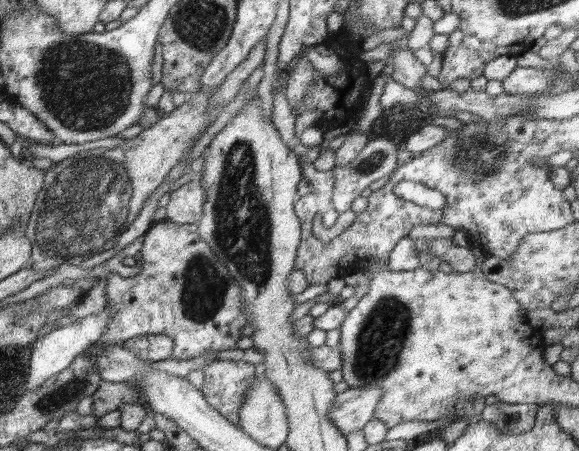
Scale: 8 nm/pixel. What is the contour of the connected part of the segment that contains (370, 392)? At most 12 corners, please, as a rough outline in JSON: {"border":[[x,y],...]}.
{"border":[[383,389],[336,394],[329,420],[342,435],[371,420]]}

